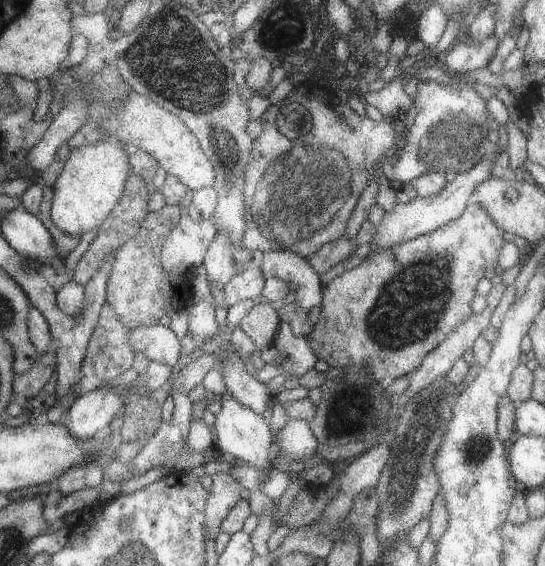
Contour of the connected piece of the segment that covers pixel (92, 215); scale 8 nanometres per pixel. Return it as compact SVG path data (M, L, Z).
M102 139L92 145L74 147L68 151L66 163L52 185L50 221L52 225L70 237L82 237L86 231L100 227L110 209L120 199L128 179L128 157L116 139Z

